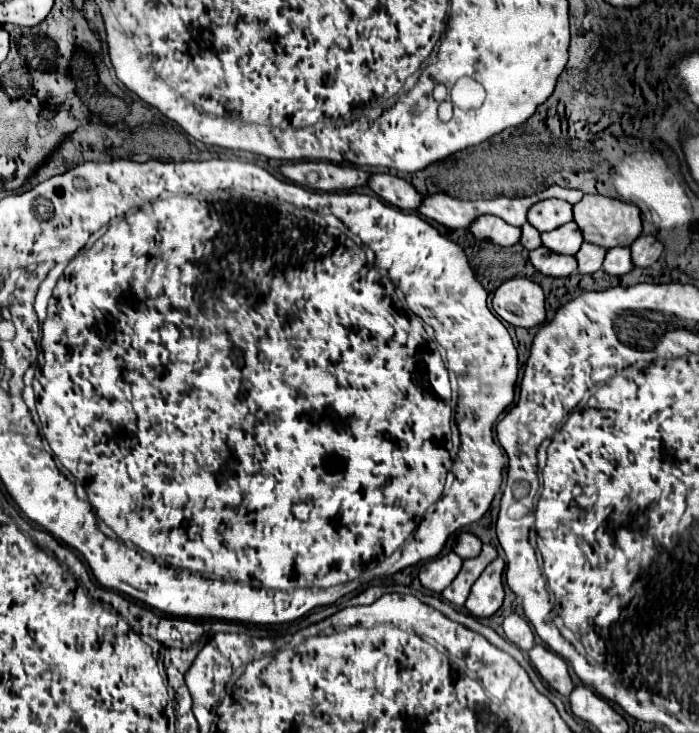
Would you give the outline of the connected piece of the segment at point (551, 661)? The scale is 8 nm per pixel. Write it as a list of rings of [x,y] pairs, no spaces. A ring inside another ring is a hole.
[[[536,644],[528,652],[528,656],[530,656],[530,662],[534,664],[534,668],[538,670],[538,674],[548,682],[548,686],[552,690],[556,690],[562,696],[568,696],[572,692],[574,686],[572,686],[572,680],[568,674],[568,666],[556,652],[552,652],[546,646]]]

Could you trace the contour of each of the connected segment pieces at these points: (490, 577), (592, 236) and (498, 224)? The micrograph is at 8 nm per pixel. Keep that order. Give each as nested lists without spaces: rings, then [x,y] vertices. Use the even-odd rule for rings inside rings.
[[[492,560],[480,578],[474,582],[472,592],[466,600],[466,610],[476,618],[492,616],[504,602],[504,588],[502,588],[502,568],[504,560]]]
[[[584,196],[578,204],[574,204],[574,222],[582,230],[586,242],[592,242],[606,250],[614,246],[630,246],[642,232],[640,210],[634,204],[606,196]]]
[[[492,214],[478,216],[468,226],[468,230],[474,234],[474,238],[490,240],[492,244],[498,244],[498,246],[514,246],[520,240],[520,228],[514,228]]]

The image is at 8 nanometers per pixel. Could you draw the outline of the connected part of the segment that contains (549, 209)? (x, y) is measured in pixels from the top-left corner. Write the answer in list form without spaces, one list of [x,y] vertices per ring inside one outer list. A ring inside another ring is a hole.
[[[542,200],[528,210],[528,222],[538,232],[554,230],[572,220],[572,206],[564,200]]]

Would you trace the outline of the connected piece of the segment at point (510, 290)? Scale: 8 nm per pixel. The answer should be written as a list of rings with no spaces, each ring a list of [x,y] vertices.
[[[526,278],[506,280],[494,292],[492,306],[502,320],[518,328],[534,328],[546,320],[544,292],[536,282]]]

